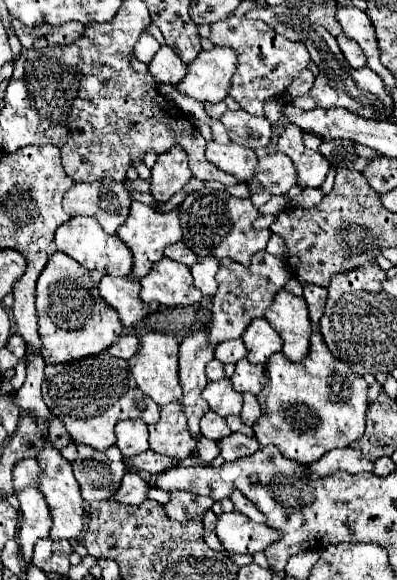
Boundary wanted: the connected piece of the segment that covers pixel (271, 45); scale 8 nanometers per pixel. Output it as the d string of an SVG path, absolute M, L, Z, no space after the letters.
M229 17L211 25L211 39L215 45L229 45L237 51L239 67L233 75L229 97L233 97L243 111L251 115L265 117L263 105L271 97L283 95L283 91L293 83L293 79L309 65L309 53L303 43L293 43L279 33L275 33L263 21L249 21L239 17Z

